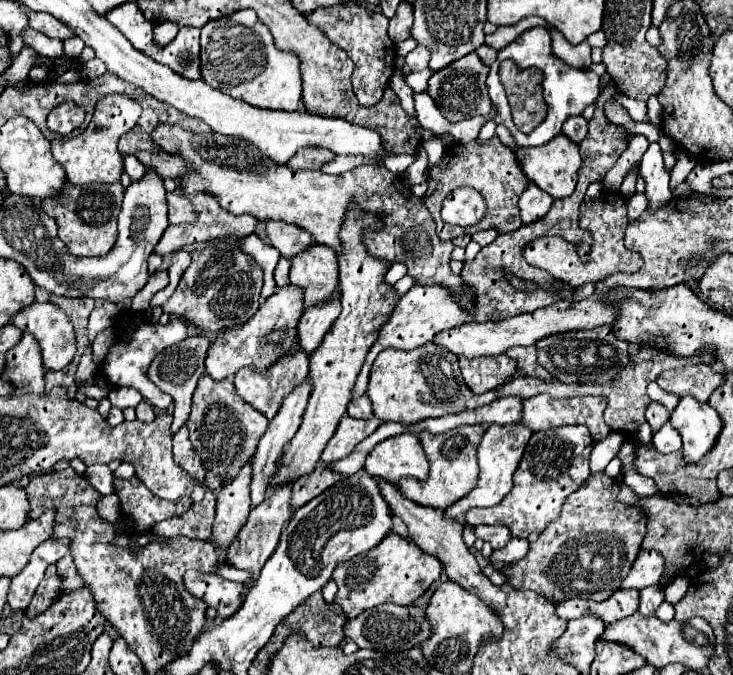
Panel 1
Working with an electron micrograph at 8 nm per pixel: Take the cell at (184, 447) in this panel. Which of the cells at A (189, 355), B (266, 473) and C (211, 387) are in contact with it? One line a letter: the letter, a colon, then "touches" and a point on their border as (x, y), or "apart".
A: touches (179, 429)
B: apart
C: touches (196, 450)

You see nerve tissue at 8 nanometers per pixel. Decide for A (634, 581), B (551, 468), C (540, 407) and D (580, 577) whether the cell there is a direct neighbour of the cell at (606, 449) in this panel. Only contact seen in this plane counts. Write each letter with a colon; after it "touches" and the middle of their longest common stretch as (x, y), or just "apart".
A: apart
B: touches (589, 457)
C: touches (604, 437)
D: touches (597, 472)

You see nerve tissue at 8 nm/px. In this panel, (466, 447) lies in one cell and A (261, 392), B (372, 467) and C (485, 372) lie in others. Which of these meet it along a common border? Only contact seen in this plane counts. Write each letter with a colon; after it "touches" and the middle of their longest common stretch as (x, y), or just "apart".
A: apart
B: touches (427, 461)
C: apart

